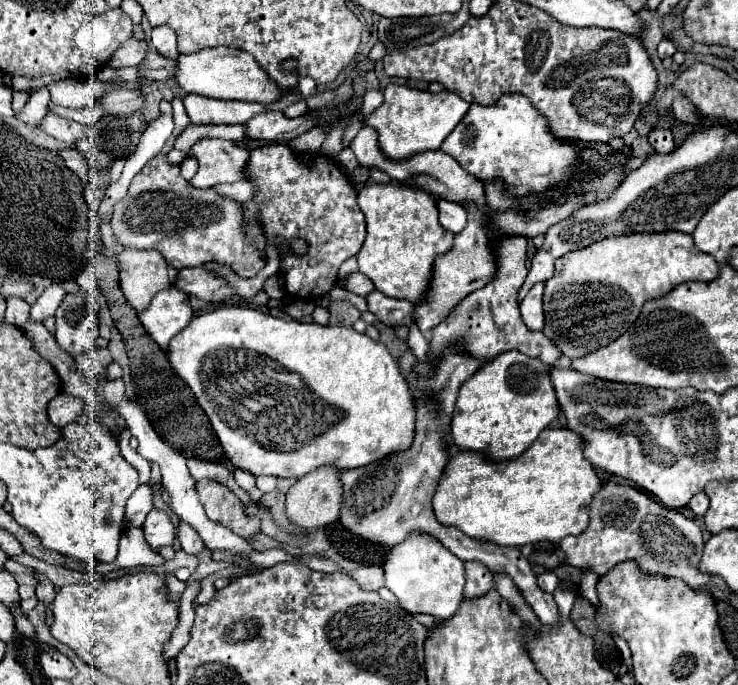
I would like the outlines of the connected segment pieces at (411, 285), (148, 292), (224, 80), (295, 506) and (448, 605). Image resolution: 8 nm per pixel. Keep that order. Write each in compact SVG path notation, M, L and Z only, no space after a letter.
M394 181L370 183L358 193L358 205L366 217L366 241L360 249L358 271L372 279L374 287L394 299L420 303L432 283L434 259L454 245L454 233L438 223L436 199L430 193L408 189Z
M120 249L118 263L122 293L137 312L146 309L156 293L170 287L168 263L156 251L126 249L124 263L124 249Z
M208 47L198 53L178 55L176 81L186 93L196 93L214 99L238 99L238 101L276 101L280 91L274 81L268 81L266 73L258 67L252 55L232 47Z
M318 469L314 473L304 475L286 493L288 519L296 527L300 527L302 533L322 529L322 527L326 527L338 519L338 509L340 509L340 499L342 499L342 485L338 481L338 475L340 475L338 469Z
M412 533L412 537L394 545L388 557L384 557L382 569L384 587L396 595L398 605L408 613L428 613L436 619L448 619L464 599L464 563L444 549L436 537L428 537L428 533Z

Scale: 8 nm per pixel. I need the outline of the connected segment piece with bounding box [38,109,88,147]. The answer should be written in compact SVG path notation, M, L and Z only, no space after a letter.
M52 109L40 121L38 129L48 133L48 135L52 135L52 137L56 137L56 139L60 139L60 141L64 141L70 147L74 145L76 139L86 137L86 133L88 133L88 127L84 127L84 125L72 121L72 119L64 119L64 117L56 115Z

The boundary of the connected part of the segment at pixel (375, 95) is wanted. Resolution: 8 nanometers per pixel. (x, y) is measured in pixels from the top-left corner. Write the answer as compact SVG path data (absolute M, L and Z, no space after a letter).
M372 89L372 91L366 91L366 95L364 95L364 103L362 103L362 107L358 109L360 113L362 113L362 119L368 115L368 113L372 113L376 107L380 107L382 105L382 91L376 91L376 89Z

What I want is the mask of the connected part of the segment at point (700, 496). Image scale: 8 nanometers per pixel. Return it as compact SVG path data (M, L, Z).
M696 493L690 499L688 507L694 511L694 515L704 515L708 511L708 497L706 497L706 493Z

